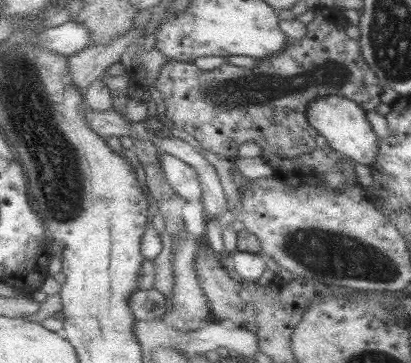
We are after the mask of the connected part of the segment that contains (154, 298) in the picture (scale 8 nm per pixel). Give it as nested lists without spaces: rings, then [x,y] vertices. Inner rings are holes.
[[[155,287],[152,289],[139,290],[132,294],[129,299],[132,313],[138,320],[150,321],[161,318],[167,313],[169,298]]]

